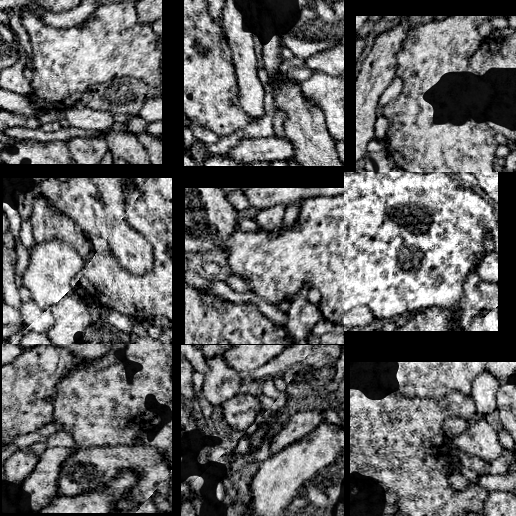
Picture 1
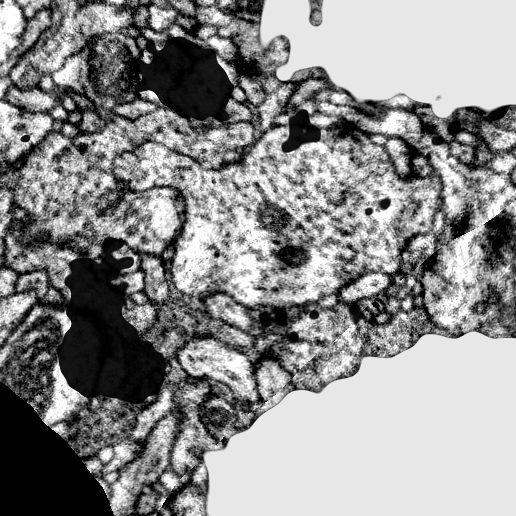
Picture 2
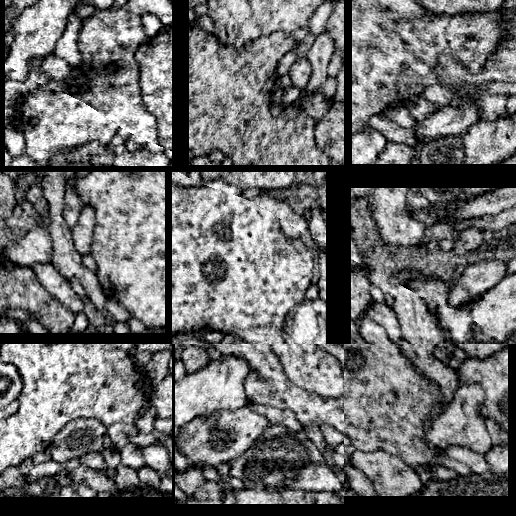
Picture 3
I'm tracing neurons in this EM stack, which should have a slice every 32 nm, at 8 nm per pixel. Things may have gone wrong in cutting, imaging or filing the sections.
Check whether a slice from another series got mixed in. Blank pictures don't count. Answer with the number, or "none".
none

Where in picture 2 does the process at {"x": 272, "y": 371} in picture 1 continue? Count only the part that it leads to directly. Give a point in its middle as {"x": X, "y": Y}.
{"x": 146, "y": 417}

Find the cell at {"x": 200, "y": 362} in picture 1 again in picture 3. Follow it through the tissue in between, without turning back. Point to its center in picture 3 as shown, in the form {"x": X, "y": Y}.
{"x": 382, "y": 45}

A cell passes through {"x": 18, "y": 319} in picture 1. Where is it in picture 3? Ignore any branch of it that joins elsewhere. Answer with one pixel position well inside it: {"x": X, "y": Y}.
{"x": 67, "y": 380}

